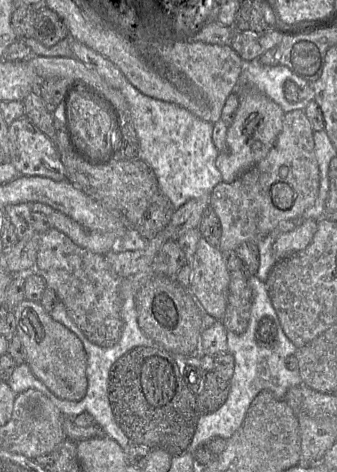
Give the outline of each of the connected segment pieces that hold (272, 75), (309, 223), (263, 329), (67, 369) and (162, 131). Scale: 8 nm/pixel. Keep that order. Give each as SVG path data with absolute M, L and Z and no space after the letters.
M253 60L246 62L239 77L239 86L255 85L260 92L277 103L284 113L299 109L304 110L311 100L304 99L297 103L288 102L284 95L284 86L287 80L292 80L300 88L308 84L307 80L303 79L286 66L266 66L261 64L258 60Z
M298 219L299 224L292 230L280 234L273 243L272 250L276 261L285 259L305 249L317 231L318 220Z
M250 276L248 280L253 292L248 327L240 335L227 331L228 352L235 359L234 373L230 381L230 392L225 403L218 410L210 414L202 414L199 418L192 442L187 450L192 455L200 445L207 444L211 439L220 437L228 440L237 432L243 423L249 406L262 390L271 391L277 398L284 399L291 387L303 383L299 369L291 371L286 367L286 359L291 355L295 356L298 348L286 336L280 324L269 297L266 283L257 276Z
M23 300L14 308L16 334L20 338L26 353L25 362L33 374L58 398L68 401L80 401L87 392L87 355L82 342L61 323L52 319L40 303Z
M129 81L123 84L120 91L128 104L126 119L132 122L139 138L139 158L153 169L160 193L171 201L175 210L191 199L211 195L213 189L223 181L216 166L219 152L212 140L214 124L200 119L179 105L143 94Z

